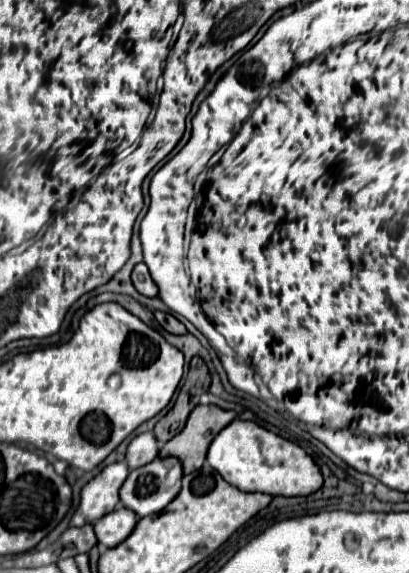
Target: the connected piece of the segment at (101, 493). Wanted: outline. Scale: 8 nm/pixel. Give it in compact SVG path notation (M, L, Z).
M127 463L107 465L97 477L93 477L81 491L81 505L75 511L71 525L83 527L87 523L99 521L103 515L119 507L119 489L127 479Z

